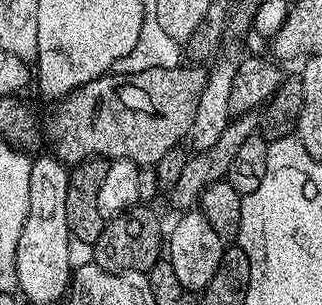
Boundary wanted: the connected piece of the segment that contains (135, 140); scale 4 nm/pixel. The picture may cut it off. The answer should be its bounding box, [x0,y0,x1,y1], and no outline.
[47,64,207,168]

